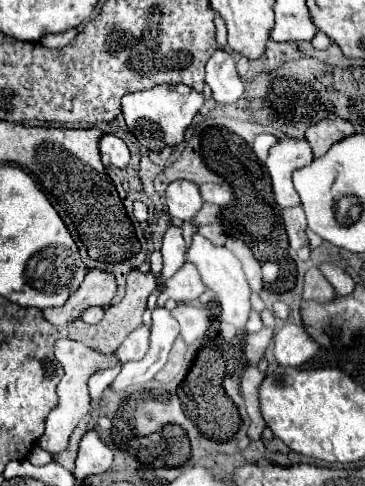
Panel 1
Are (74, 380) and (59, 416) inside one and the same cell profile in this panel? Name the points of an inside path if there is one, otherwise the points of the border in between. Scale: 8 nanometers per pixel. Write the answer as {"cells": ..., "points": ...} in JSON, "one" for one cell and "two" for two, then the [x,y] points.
{"cells":"one","points":[[67,399]]}

